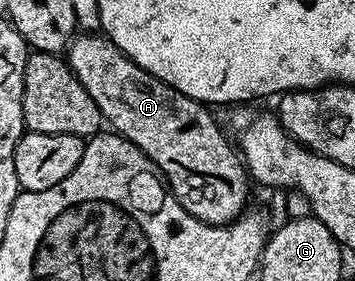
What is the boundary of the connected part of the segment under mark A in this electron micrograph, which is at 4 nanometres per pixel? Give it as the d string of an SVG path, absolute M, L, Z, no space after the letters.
M102 35L74 37L68 48L68 64L100 107L105 124L158 164L184 211L209 225L229 225L247 212L246 196L252 186L248 170L239 150L230 146L203 102L156 79Z

